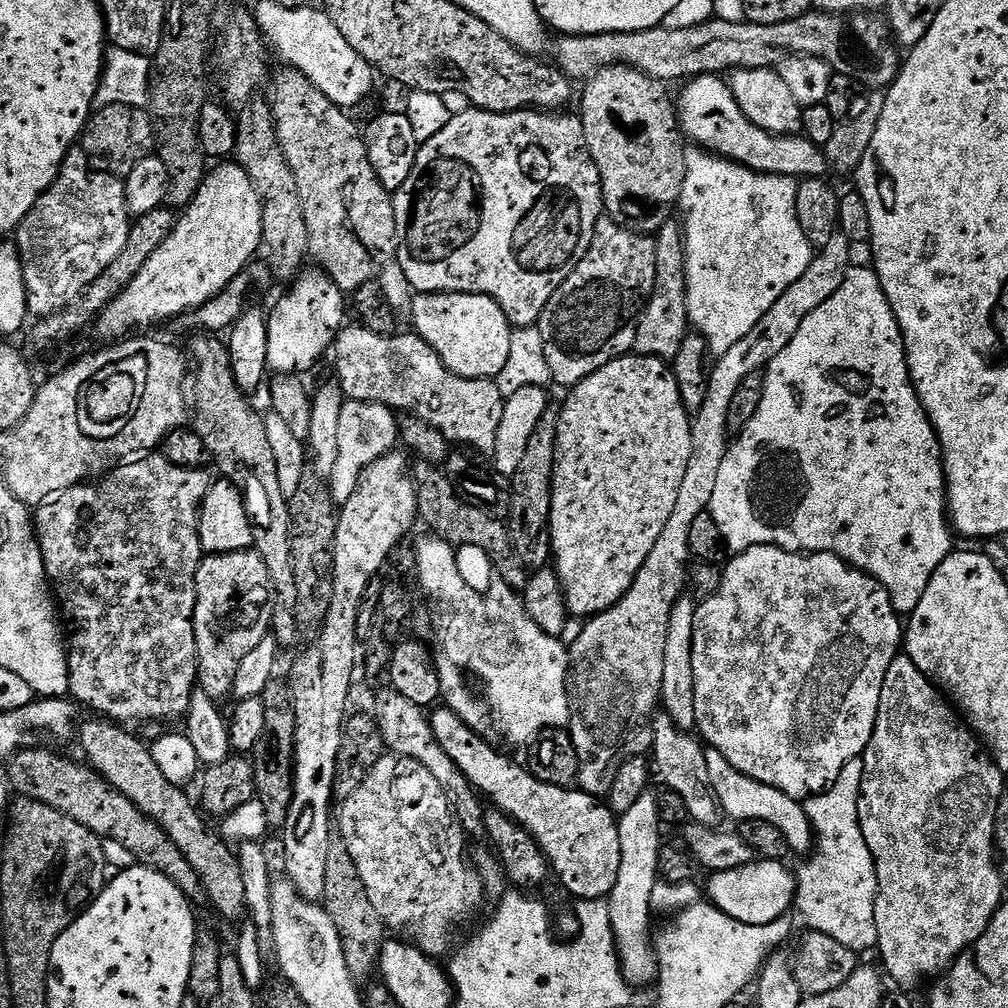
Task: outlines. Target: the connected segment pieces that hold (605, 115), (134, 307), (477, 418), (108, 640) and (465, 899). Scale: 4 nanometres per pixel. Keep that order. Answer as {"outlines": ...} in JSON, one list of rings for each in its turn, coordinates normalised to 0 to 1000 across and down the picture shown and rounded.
{"outlines":[[[[613,63],[610,67],[598,67],[593,69],[578,84],[579,92],[574,92],[573,103],[575,99],[575,108],[573,114],[577,125],[579,126],[579,136],[581,137],[581,145],[585,149],[587,159],[593,165],[593,173],[597,181],[597,188],[599,189],[599,210],[602,217],[608,218],[613,224],[617,224],[626,230],[636,232],[650,232],[655,229],[658,222],[664,221],[666,210],[669,210],[669,204],[674,203],[675,193],[677,192],[677,185],[681,181],[681,139],[675,130],[675,120],[673,118],[673,107],[669,102],[669,95],[663,92],[664,84],[658,79],[650,79],[645,77],[639,71],[634,71],[632,67],[623,67],[619,63]]],[[[218,161],[215,162],[214,168],[207,170],[203,174],[200,185],[196,188],[196,192],[191,196],[189,202],[187,203],[185,209],[176,217],[175,227],[169,232],[169,236],[165,236],[165,240],[161,240],[161,244],[157,244],[157,248],[153,248],[153,253],[150,254],[149,260],[145,260],[145,264],[141,264],[140,270],[137,271],[137,276],[133,276],[133,280],[129,280],[129,284],[125,284],[125,288],[121,292],[117,292],[117,296],[113,296],[113,300],[109,300],[109,304],[101,311],[94,318],[93,325],[99,328],[99,333],[103,339],[118,339],[124,335],[130,334],[131,329],[138,321],[159,321],[170,319],[177,313],[182,313],[184,310],[188,310],[199,306],[204,300],[208,300],[218,290],[225,286],[229,280],[239,270],[243,269],[251,261],[254,249],[259,249],[262,229],[260,228],[260,200],[256,196],[256,188],[252,188],[252,181],[248,181],[248,177],[244,173],[244,169],[238,163],[233,161]]],[[[360,323],[352,324],[342,324],[331,342],[333,365],[337,368],[335,380],[344,396],[382,401],[394,410],[414,413],[427,423],[438,427],[438,431],[449,441],[461,440],[464,444],[473,444],[480,450],[487,450],[494,435],[494,422],[498,420],[498,407],[502,396],[494,387],[491,376],[467,377],[450,371],[440,362],[435,350],[412,331],[380,333],[371,331]]],[[[147,450],[142,454],[120,459],[94,478],[76,480],[35,505],[34,527],[44,555],[45,572],[54,584],[55,594],[63,610],[64,607],[71,614],[71,639],[69,635],[69,642],[66,644],[67,685],[70,693],[76,699],[84,698],[85,701],[92,702],[95,705],[92,707],[112,716],[127,720],[130,719],[130,714],[171,714],[174,710],[182,711],[188,700],[191,687],[195,686],[194,618],[190,614],[194,608],[194,570],[200,555],[198,504],[208,483],[206,470],[201,464],[173,462],[173,458],[169,458],[161,450]]],[[[383,748],[368,760],[366,766],[360,767],[359,780],[355,780],[355,784],[336,799],[336,828],[347,843],[347,851],[351,851],[355,867],[359,867],[359,879],[363,879],[363,887],[367,887],[367,895],[371,895],[371,903],[375,903],[382,918],[393,924],[390,926],[400,927],[417,943],[437,950],[448,933],[448,920],[470,908],[472,900],[479,895],[482,884],[480,871],[466,857],[464,862],[460,854],[462,829],[441,790],[428,784],[414,794],[393,794],[393,773],[400,768],[402,755],[396,750]]]]}

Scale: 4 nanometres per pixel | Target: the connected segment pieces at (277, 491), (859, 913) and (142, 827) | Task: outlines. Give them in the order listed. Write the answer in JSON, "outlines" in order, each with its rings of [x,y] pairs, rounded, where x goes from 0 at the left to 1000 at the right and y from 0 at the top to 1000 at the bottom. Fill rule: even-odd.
{"outlines":[[[[194,331],[189,337],[192,381],[194,377],[192,428],[198,432],[200,438],[204,438],[204,446],[208,446],[210,451],[210,460],[218,463],[217,471],[233,480],[242,491],[242,501],[250,515],[252,546],[264,558],[272,599],[277,604],[270,612],[268,625],[279,644],[286,645],[293,641],[296,627],[291,606],[296,597],[296,581],[292,581],[290,519],[286,509],[287,497],[280,490],[280,481],[276,479],[276,458],[272,458],[262,413],[250,406],[246,398],[249,396],[236,383],[230,370],[230,353],[226,349],[225,340],[214,331]],[[278,603],[282,604],[278,607]]],[[[856,753],[839,756],[825,782],[797,795],[808,826],[808,844],[806,854],[792,865],[792,901],[794,897],[794,909],[803,917],[801,920],[827,931],[827,935],[835,935],[835,938],[850,946],[868,941],[871,935],[871,919],[867,919],[869,856],[859,831],[855,831],[851,812],[856,767]]],[[[40,741],[25,742],[8,755],[8,774],[12,777],[13,784],[20,786],[16,788],[63,806],[73,812],[73,815],[88,821],[95,829],[104,833],[115,832],[129,843],[142,860],[151,861],[169,871],[169,875],[182,883],[184,889],[193,891],[194,888],[199,888],[198,869],[192,859],[185,855],[181,843],[177,843],[177,839],[169,835],[167,828],[149,811],[142,810],[137,800],[129,796],[129,792],[110,782],[90,761],[78,762],[73,755],[63,754],[50,743]]]]}

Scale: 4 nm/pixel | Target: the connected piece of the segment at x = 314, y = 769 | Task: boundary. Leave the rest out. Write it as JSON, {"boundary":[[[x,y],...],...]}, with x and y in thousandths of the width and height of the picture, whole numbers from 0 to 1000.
{"boundary":[[[390,446],[375,454],[375,458],[367,458],[367,462],[359,466],[359,474],[355,474],[347,498],[336,505],[331,534],[329,600],[315,623],[317,632],[295,653],[288,672],[294,712],[294,759],[290,765],[292,792],[288,798],[290,812],[286,819],[282,869],[300,891],[311,895],[320,894],[323,883],[323,847],[327,847],[331,832],[335,744],[339,744],[341,716],[347,706],[345,689],[349,687],[349,666],[353,663],[357,603],[366,590],[369,574],[380,568],[385,551],[397,543],[404,533],[401,531],[415,520],[413,474],[410,461],[405,461],[404,455],[400,447]]]}

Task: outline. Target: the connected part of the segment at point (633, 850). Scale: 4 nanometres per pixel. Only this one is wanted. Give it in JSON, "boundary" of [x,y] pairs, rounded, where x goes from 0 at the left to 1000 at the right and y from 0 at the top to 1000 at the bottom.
{"boundary":[[[644,784],[614,811],[613,831],[617,843],[617,855],[613,859],[613,875],[609,875],[607,888],[602,890],[605,915],[611,932],[611,943],[615,946],[615,960],[624,977],[643,976],[652,971],[653,957],[647,925],[647,884],[653,876],[653,851],[657,834],[657,814],[651,799],[652,787]]]}

